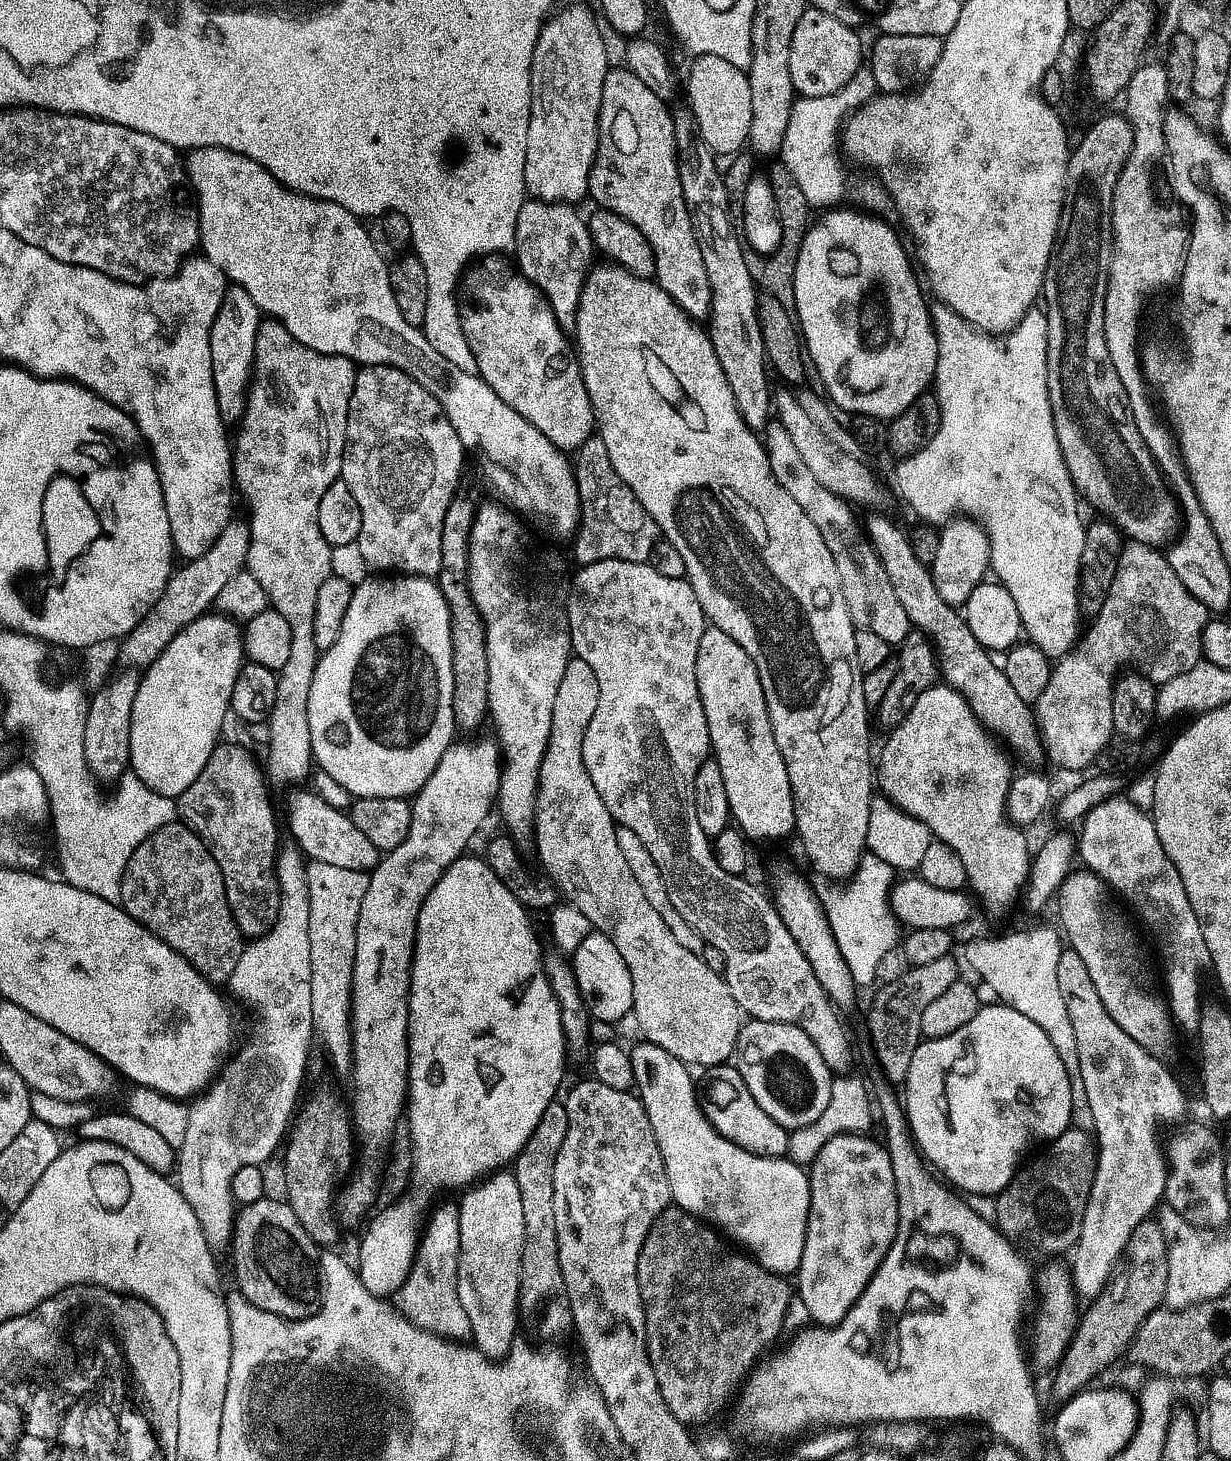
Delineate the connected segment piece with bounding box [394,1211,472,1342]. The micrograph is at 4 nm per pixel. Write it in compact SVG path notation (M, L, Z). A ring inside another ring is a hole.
M440 1212L432 1221L427 1221L412 1272L398 1289L398 1295L394 1300L399 1315L406 1317L423 1332L433 1333L449 1342L472 1340L470 1318L467 1317L458 1298L459 1256L460 1234L457 1213Z

